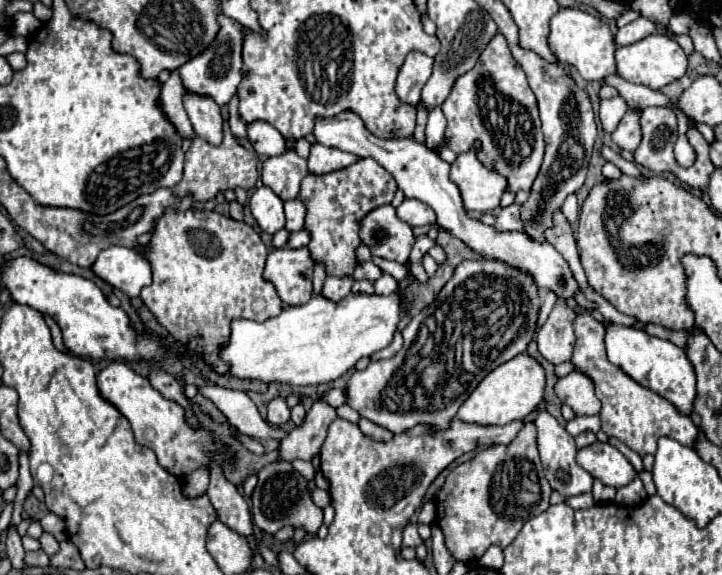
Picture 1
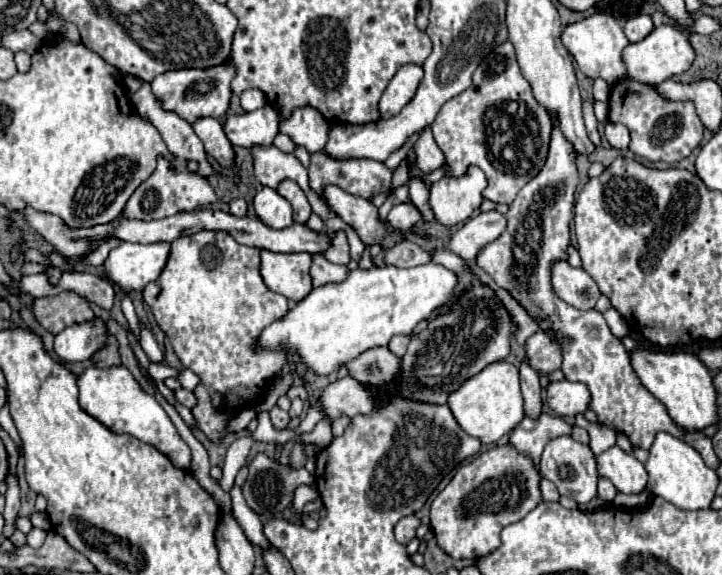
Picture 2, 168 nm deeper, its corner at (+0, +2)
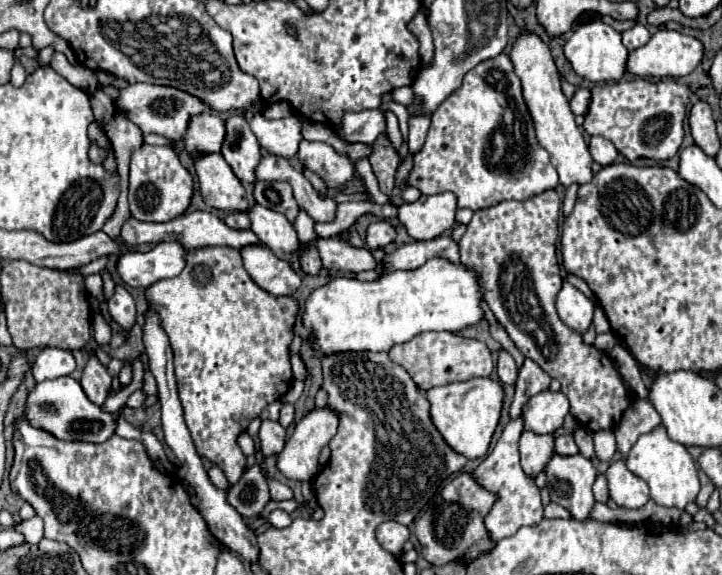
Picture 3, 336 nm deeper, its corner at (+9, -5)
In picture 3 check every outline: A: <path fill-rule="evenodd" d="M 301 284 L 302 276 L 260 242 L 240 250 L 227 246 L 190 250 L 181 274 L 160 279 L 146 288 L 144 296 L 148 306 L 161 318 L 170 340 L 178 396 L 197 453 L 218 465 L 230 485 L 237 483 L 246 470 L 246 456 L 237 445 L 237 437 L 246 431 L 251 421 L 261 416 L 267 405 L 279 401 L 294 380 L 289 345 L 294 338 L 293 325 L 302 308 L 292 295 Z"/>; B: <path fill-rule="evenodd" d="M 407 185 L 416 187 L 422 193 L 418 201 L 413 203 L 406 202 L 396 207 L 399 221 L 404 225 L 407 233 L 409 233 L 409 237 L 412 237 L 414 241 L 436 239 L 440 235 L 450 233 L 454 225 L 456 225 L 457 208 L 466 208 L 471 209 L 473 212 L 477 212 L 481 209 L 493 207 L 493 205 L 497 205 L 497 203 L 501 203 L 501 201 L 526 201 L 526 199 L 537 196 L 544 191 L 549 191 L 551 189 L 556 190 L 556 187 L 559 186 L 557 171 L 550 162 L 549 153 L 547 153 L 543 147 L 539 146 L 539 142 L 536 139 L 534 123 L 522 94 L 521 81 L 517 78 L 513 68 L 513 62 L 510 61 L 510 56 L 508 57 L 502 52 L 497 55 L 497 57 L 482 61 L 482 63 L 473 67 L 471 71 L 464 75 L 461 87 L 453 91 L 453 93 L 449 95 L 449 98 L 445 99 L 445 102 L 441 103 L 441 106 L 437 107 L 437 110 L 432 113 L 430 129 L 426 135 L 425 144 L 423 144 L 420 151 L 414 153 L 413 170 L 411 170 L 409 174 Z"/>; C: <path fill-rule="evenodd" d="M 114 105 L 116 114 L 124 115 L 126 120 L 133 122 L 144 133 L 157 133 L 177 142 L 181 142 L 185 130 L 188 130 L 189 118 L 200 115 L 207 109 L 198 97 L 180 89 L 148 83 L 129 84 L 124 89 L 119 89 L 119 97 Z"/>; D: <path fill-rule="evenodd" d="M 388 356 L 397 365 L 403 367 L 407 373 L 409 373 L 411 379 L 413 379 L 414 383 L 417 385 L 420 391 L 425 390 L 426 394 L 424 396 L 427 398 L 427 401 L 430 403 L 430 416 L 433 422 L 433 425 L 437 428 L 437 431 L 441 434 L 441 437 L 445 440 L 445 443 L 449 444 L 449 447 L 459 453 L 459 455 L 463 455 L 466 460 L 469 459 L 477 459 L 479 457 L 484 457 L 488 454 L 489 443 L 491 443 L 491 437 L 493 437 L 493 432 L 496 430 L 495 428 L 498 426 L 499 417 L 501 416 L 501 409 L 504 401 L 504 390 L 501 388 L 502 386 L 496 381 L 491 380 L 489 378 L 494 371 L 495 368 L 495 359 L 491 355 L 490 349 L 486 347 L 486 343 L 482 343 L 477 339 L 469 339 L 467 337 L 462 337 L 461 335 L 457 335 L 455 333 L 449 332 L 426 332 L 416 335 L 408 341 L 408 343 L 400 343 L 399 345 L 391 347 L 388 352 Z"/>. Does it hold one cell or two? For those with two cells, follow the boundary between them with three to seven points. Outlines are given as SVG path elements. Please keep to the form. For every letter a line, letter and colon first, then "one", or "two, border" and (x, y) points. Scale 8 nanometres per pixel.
A: two, border (240, 250), (239, 254), (244, 270), (264, 290), (276, 295), (291, 296)
B: two, border (422, 194), (436, 194), (448, 190), (455, 196), (458, 207)
C: one
D: two, border (488, 378), (475, 377), (468, 380), (449, 382), (432, 386), (426, 392)

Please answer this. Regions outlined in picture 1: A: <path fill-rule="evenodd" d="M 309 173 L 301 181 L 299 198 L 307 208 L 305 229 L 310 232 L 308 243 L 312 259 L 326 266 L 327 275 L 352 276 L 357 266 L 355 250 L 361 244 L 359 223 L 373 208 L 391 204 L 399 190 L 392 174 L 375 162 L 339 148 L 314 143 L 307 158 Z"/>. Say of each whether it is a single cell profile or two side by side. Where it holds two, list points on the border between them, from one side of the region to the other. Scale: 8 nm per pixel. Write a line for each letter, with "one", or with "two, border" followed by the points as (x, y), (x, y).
A: two, border (361, 158), (350, 165), (333, 171), (309, 173)

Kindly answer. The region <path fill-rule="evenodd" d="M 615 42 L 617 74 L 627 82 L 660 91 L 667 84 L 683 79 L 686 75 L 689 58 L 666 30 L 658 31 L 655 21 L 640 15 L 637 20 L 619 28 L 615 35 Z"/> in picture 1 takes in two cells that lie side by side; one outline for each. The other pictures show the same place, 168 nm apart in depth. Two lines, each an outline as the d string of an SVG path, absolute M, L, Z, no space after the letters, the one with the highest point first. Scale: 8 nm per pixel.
M640 15L640 18L637 20L619 28L615 35L615 42L617 47L626 46L634 44L634 42L638 42L639 40L643 40L643 38L648 36L652 36L652 34L659 33L666 34L667 32L666 30L659 32L655 25L655 21Z
M668 33L652 34L652 36L643 38L643 40L634 42L634 44L617 47L615 61L617 74L624 80L657 91L660 91L667 84L683 79L689 66L689 58L684 50L676 41L671 39Z

